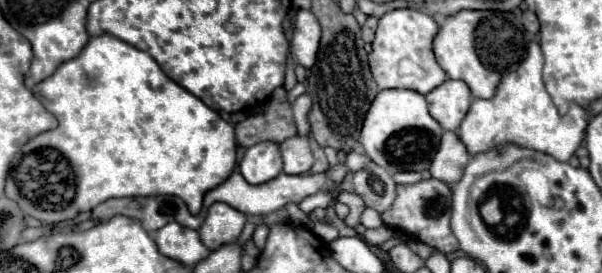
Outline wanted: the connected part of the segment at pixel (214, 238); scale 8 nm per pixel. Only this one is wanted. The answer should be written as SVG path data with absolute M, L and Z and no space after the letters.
M213 203L203 221L203 245L211 251L235 241L245 225L245 215L227 203Z

